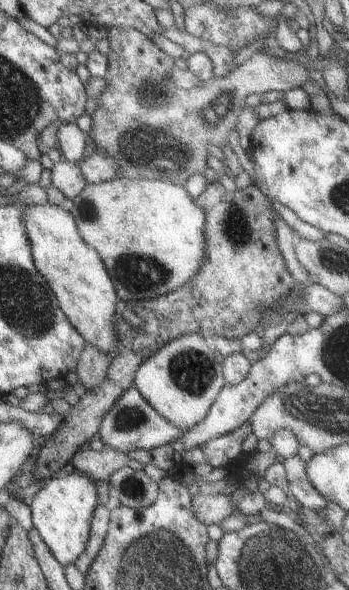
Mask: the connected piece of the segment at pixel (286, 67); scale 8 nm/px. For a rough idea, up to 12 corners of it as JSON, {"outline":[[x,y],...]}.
{"outline":[[111,26],[86,136],[127,179],[205,173],[247,95],[310,67],[258,50],[185,90],[172,58]]}

